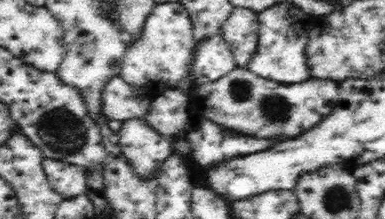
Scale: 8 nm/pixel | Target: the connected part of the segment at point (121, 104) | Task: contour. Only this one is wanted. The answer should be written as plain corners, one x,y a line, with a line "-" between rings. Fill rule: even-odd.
118,76
105,85
101,109
106,118
122,124
131,119
145,118
152,104
149,89
130,85

